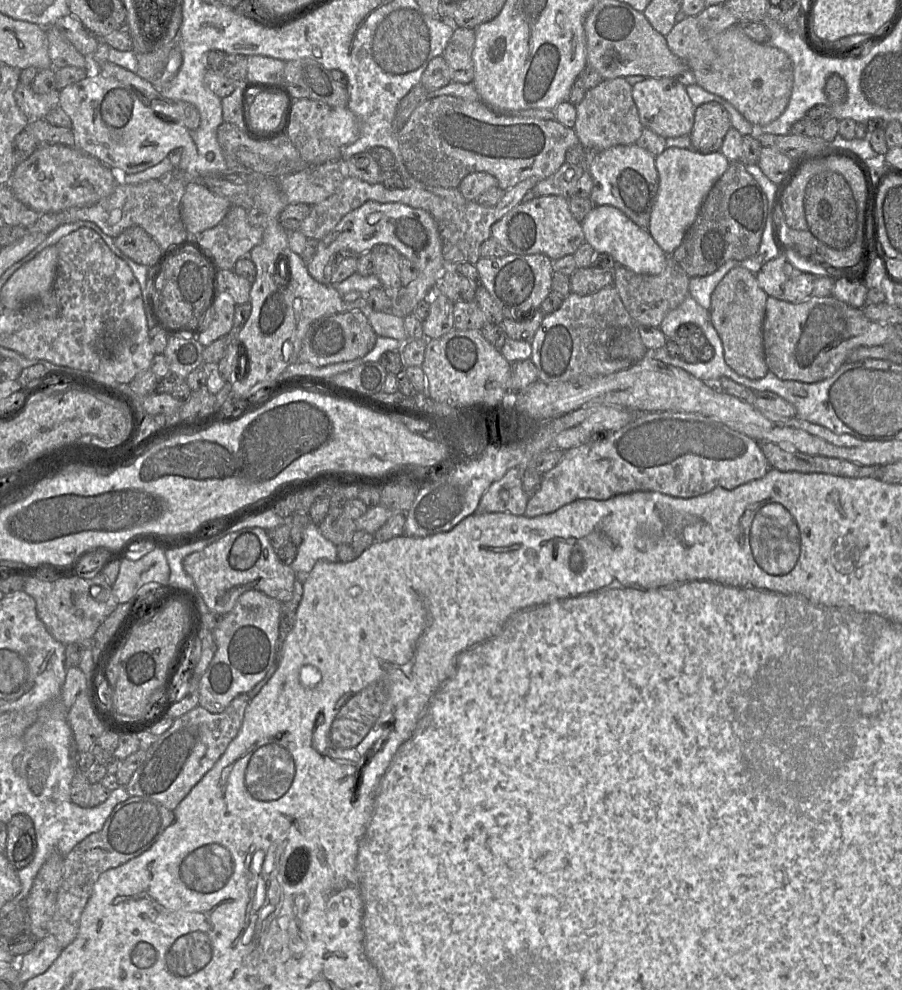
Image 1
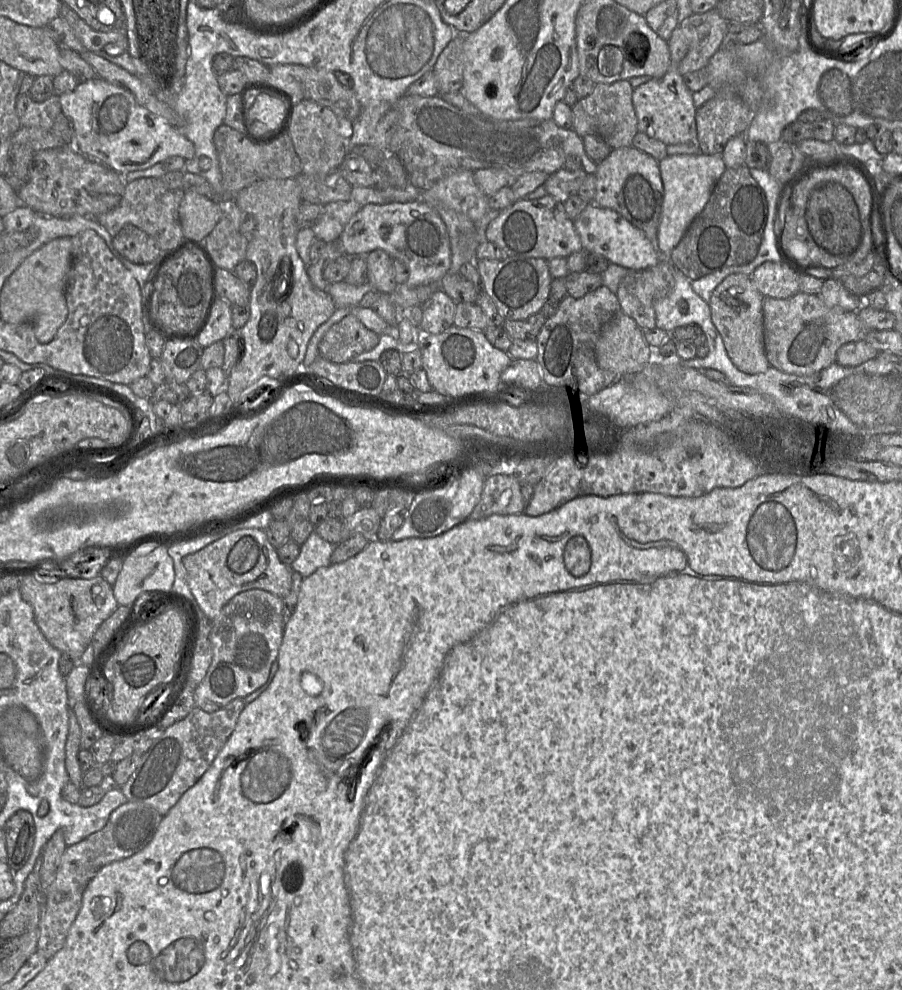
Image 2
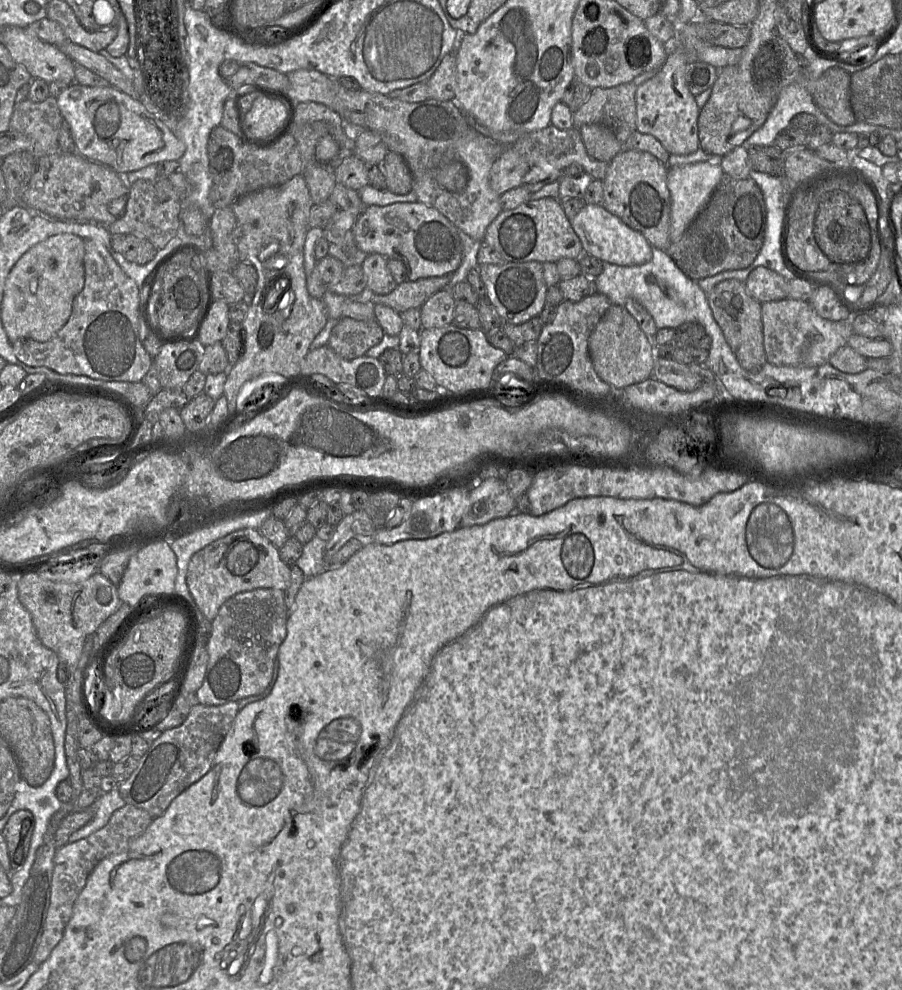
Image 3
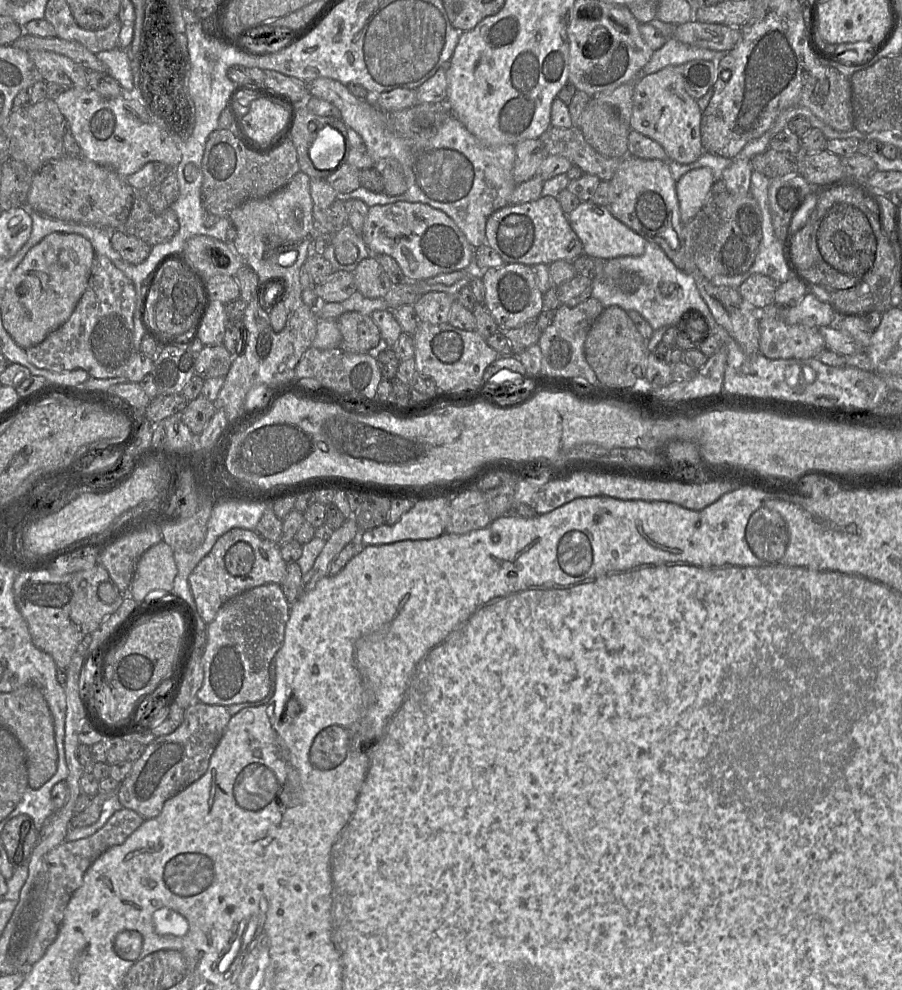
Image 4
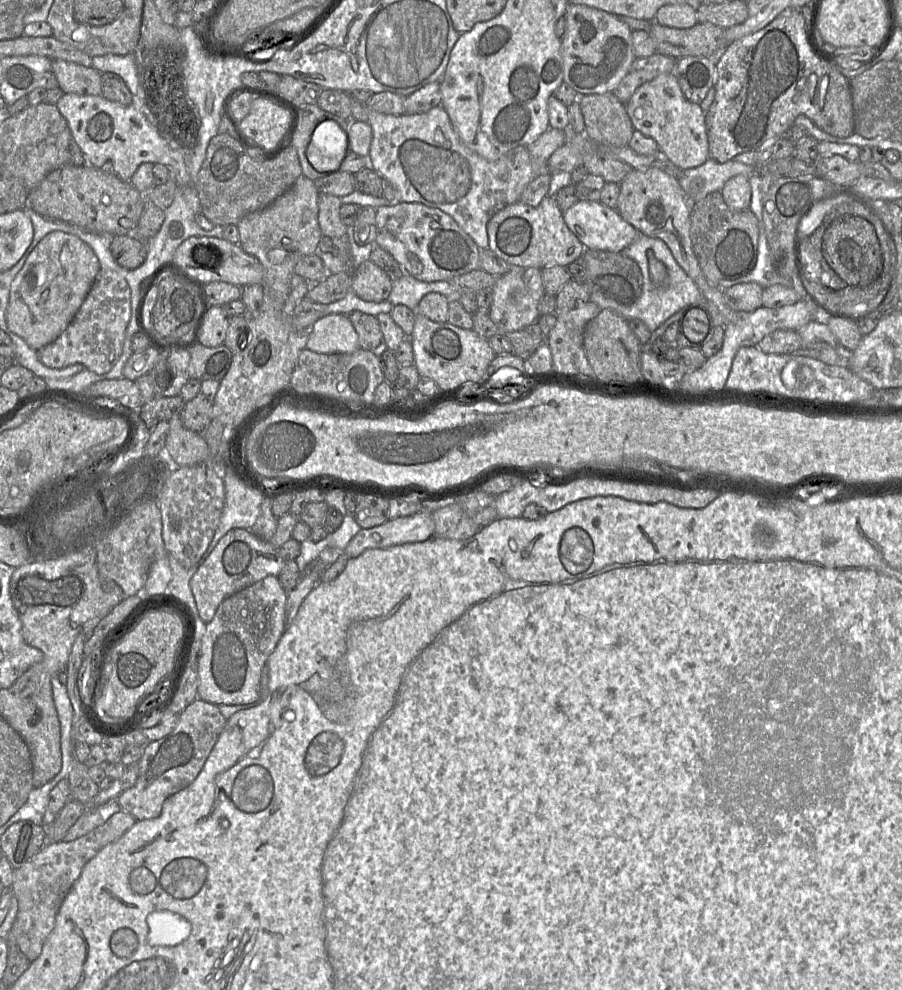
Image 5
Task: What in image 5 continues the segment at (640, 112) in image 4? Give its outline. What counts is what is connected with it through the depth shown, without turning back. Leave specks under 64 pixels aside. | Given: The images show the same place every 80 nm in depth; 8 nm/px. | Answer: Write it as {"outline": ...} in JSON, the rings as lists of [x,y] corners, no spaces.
{"outline":[[[675,73],[661,74],[639,86],[625,108],[634,129],[652,138],[680,169],[698,167],[710,157],[705,113],[685,97]]]}

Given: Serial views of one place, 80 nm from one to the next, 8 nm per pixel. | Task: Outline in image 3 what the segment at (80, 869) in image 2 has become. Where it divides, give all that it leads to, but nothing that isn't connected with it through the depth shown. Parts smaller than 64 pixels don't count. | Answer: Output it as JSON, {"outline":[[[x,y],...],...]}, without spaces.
{"outline":[[[126,803],[111,815],[108,823],[100,830],[56,849],[53,858],[50,905],[40,943],[34,955],[34,962],[37,964],[44,962],[62,939],[65,926],[73,913],[73,905],[96,865],[110,855],[127,850],[130,842],[145,832],[153,818],[156,817],[152,817],[142,808]]]}

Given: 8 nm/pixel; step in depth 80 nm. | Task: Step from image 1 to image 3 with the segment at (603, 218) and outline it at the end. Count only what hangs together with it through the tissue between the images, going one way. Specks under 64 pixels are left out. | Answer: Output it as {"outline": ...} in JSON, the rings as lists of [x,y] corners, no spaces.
{"outline":[[[586,204],[571,219],[571,225],[582,243],[583,253],[590,254],[604,263],[632,266],[646,263],[652,258],[652,246],[647,239],[606,210],[602,204]]]}

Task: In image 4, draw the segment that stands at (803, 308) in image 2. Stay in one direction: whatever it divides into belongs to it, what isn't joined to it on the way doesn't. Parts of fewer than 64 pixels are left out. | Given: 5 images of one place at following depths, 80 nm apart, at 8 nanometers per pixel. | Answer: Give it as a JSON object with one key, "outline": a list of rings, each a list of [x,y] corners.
{"outline":[[[771,304],[771,305],[767,305],[765,307],[763,307],[762,309],[758,309],[759,312],[759,328],[760,328],[760,343],[759,343],[759,352],[765,356],[768,359],[771,360],[778,360],[778,359],[800,359],[800,360],[806,360],[806,359],[810,359],[810,358],[815,358],[816,355],[818,355],[822,350],[825,349],[825,340],[823,338],[823,336],[820,334],[818,328],[810,328],[810,327],[806,327],[804,325],[789,325],[784,323],[783,321],[779,320],[778,318],[776,318],[777,315],[777,311],[779,309],[779,307],[785,307],[785,306],[777,306],[776,304]]]}

